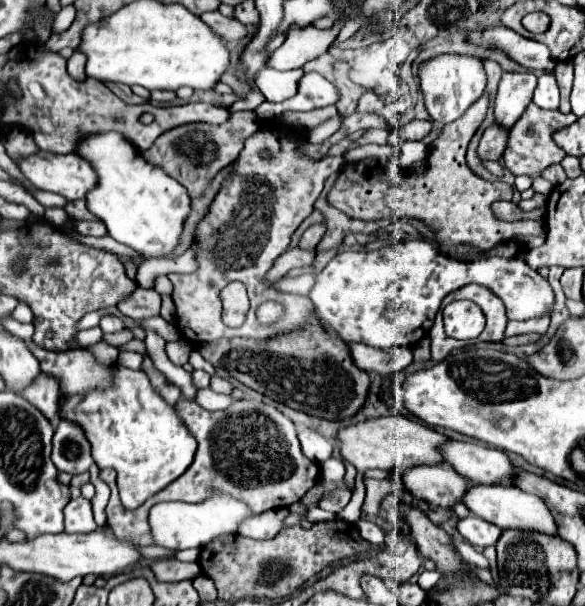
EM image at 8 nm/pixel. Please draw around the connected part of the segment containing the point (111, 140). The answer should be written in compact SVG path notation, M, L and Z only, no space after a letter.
M102 133L102 137L90 137L90 141L86 141L82 149L76 149L76 153L86 157L94 165L94 169L98 169L100 183L96 185L94 191L86 195L86 203L88 209L100 221L104 221L104 225L108 227L108 235L118 243L132 247L144 259L166 257L174 253L178 239L184 231L184 221L190 215L190 197L186 189L170 175L162 173L162 169L154 169L154 165L146 165L146 161L142 161L142 155L120 133Z

